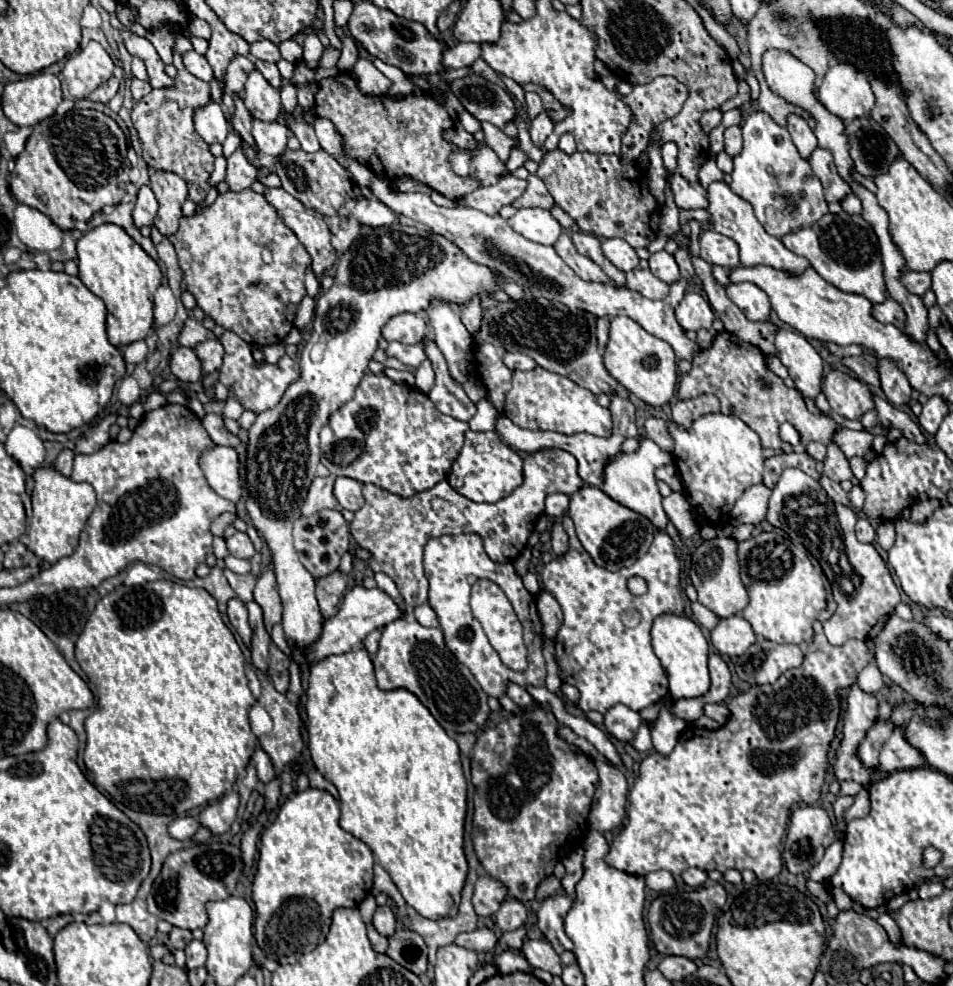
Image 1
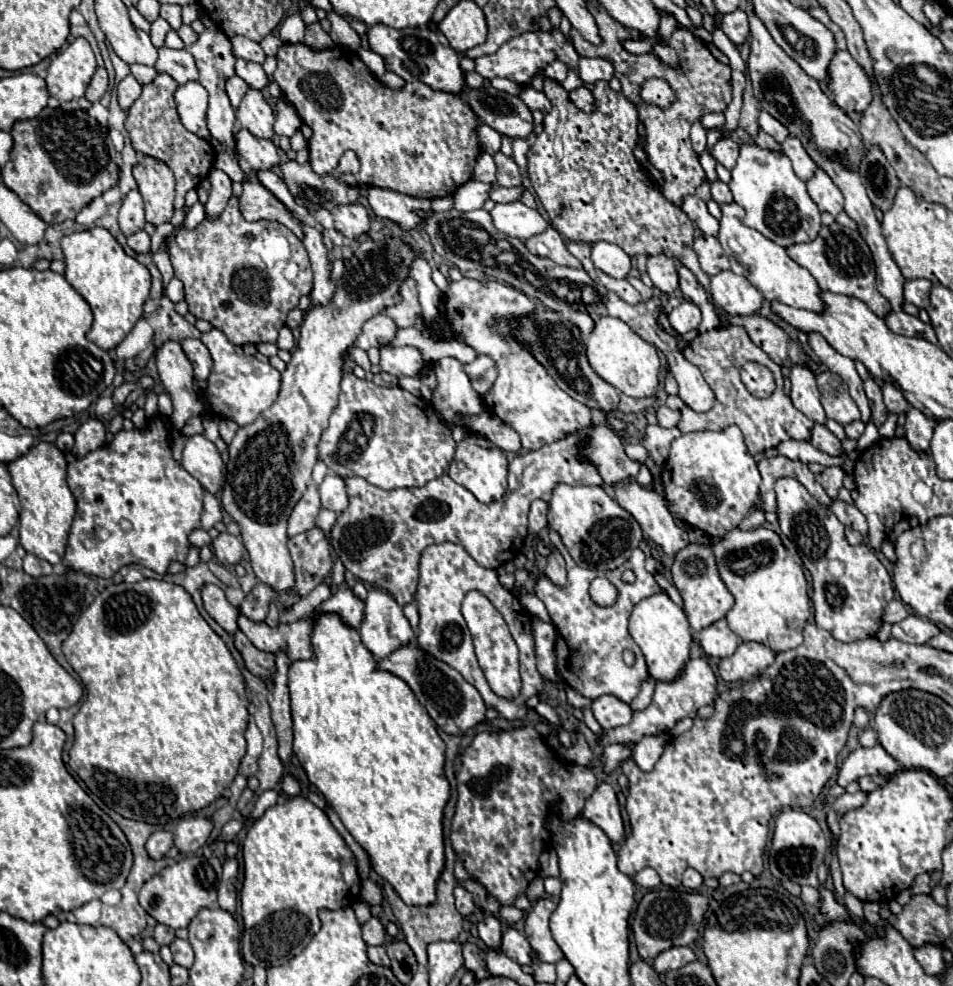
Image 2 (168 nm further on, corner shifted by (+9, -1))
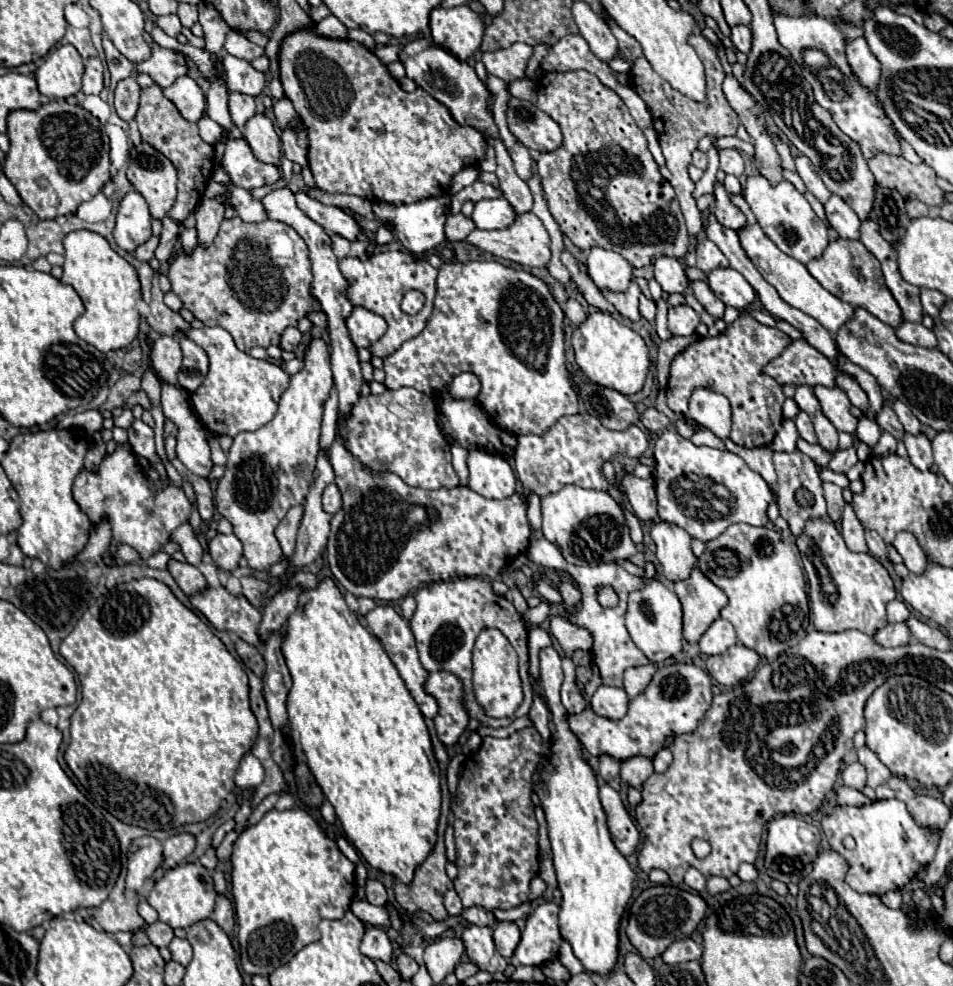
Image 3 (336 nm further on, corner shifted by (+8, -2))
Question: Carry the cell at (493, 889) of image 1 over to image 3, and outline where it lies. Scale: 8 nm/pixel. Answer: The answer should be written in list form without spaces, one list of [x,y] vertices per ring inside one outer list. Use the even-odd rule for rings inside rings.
[[[454,888],[444,894],[444,904],[446,904],[446,910],[448,910],[450,916],[460,916],[462,910],[464,910],[462,908],[462,900],[460,900],[458,892],[454,892]]]

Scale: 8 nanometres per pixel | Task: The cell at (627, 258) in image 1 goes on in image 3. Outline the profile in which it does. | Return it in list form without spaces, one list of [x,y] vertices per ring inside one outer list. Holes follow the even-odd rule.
[[[592,248],[586,260],[590,278],[598,288],[624,292],[632,282],[632,266],[616,252],[606,248]]]

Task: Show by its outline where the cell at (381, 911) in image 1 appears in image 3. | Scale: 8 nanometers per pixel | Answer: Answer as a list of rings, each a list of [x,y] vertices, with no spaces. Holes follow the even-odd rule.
[[[368,928],[362,944],[360,944],[360,952],[372,960],[384,960],[390,962],[392,956],[392,946],[388,940],[388,934],[382,928]]]

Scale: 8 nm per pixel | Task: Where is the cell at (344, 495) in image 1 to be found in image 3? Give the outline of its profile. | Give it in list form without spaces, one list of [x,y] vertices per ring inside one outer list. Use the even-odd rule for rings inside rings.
[[[336,484],[326,486],[326,490],[322,494],[322,504],[328,514],[336,514],[342,508],[342,496],[340,496],[340,490]]]

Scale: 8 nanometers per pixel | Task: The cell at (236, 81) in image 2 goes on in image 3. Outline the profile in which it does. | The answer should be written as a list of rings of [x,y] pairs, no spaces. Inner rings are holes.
[[[230,92],[228,106],[230,106],[232,122],[234,122],[238,128],[244,128],[246,120],[256,114],[256,102],[254,102],[254,98],[252,98],[252,96],[246,96],[246,94],[242,94],[242,92]]]

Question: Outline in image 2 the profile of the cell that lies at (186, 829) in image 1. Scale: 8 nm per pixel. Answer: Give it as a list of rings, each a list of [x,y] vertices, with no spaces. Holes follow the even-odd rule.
[[[155,831],[145,843],[145,851],[151,859],[163,859],[171,847],[173,847],[173,835],[169,831]]]

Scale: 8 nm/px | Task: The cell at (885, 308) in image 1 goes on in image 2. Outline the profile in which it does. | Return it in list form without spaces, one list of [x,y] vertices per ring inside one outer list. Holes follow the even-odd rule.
[[[891,311],[887,317],[885,317],[885,323],[887,327],[897,333],[897,335],[905,335],[905,337],[921,337],[921,339],[927,339],[931,341],[933,345],[937,343],[937,337],[935,337],[935,331],[931,325],[925,325],[919,317],[913,317],[913,315],[907,315],[903,311]]]

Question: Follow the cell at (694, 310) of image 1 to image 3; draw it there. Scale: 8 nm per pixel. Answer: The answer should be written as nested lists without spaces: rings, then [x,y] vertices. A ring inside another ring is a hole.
[[[686,304],[668,310],[668,330],[674,336],[694,334],[698,324],[700,324],[700,314],[696,310],[692,310],[690,306],[686,306]]]

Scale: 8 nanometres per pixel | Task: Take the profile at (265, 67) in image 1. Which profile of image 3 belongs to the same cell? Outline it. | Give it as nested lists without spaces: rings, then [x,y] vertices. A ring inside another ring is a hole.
[[[222,50],[222,64],[224,64],[224,72],[226,72],[228,90],[244,92],[250,96],[262,94],[262,90],[266,86],[266,78],[262,72],[252,68],[250,62],[240,60],[236,56],[230,56],[228,52]]]

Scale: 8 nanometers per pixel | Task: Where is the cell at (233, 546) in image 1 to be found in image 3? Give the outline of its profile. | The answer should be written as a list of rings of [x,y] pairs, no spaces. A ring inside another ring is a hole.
[[[218,534],[216,538],[210,540],[208,550],[210,550],[210,556],[214,558],[216,566],[220,570],[228,570],[228,572],[232,572],[242,558],[242,542],[234,534],[230,534],[230,536]]]

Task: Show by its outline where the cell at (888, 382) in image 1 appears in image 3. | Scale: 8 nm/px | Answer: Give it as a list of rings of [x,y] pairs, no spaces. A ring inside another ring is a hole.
[[[894,400],[894,402],[892,402],[892,410],[896,412],[896,416],[898,416],[898,420],[902,422],[902,426],[904,426],[906,432],[918,434],[918,432],[922,430],[918,418],[916,418],[916,416],[910,412],[910,408],[906,408],[906,404],[902,404],[900,400]]]

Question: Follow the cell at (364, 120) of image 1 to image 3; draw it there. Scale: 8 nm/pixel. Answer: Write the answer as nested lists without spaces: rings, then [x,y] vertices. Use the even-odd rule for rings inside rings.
[[[298,30],[298,32],[292,32],[292,34],[288,34],[284,38],[284,42],[280,46],[280,52],[278,52],[278,60],[280,60],[278,64],[280,64],[280,82],[284,86],[284,96],[288,100],[292,100],[294,110],[298,112],[298,116],[304,120],[304,124],[308,128],[308,140],[310,140],[308,164],[310,164],[314,182],[316,182],[318,188],[322,188],[326,192],[354,194],[354,196],[360,196],[360,198],[384,200],[384,202],[392,202],[392,204],[410,204],[410,202],[416,202],[416,200],[450,194],[450,180],[452,180],[454,174],[458,174],[466,166],[474,166],[474,164],[480,164],[482,160],[486,160],[490,144],[488,144],[488,140],[484,138],[484,134],[478,128],[458,124],[454,120],[454,116],[450,116],[450,110],[444,104],[438,104],[438,100],[434,100],[428,92],[422,92],[422,90],[404,92],[400,88],[400,84],[390,76],[386,66],[370,50],[366,50],[358,42],[352,42],[352,40],[332,40],[332,38],[310,34],[306,30]]]

